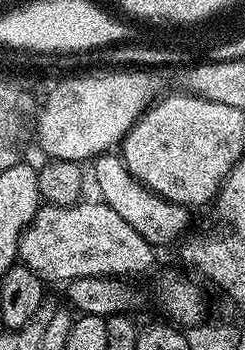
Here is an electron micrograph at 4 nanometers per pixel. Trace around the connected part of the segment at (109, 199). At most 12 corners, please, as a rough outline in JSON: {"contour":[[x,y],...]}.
{"contour":[[117,154],[95,155],[101,202],[144,241],[183,238],[189,213],[148,190]]}

